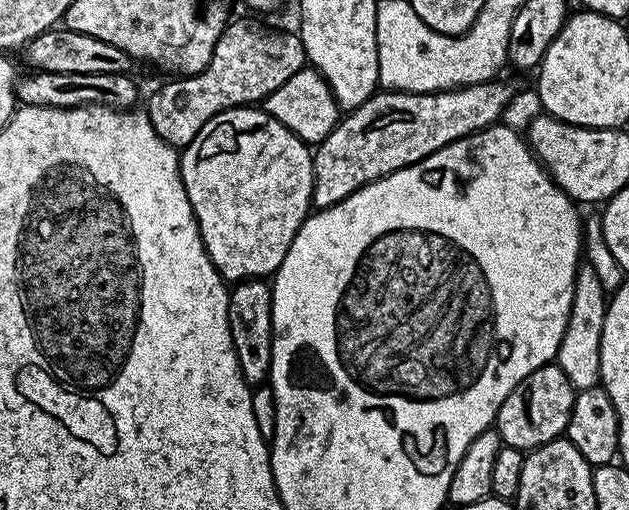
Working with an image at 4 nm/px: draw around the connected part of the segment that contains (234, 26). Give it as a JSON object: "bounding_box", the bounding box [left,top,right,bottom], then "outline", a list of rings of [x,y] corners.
{"bounding_box":[144,19,307,149],"outline":[[[254,19],[231,20],[224,28],[218,43],[211,53],[210,64],[196,75],[181,76],[170,79],[170,82],[158,88],[144,105],[145,115],[154,126],[154,131],[172,147],[183,149],[197,136],[206,121],[218,112],[230,108],[259,104],[268,98],[270,93],[284,85],[286,81],[301,71],[307,64],[305,48],[297,32],[276,31]]]}

